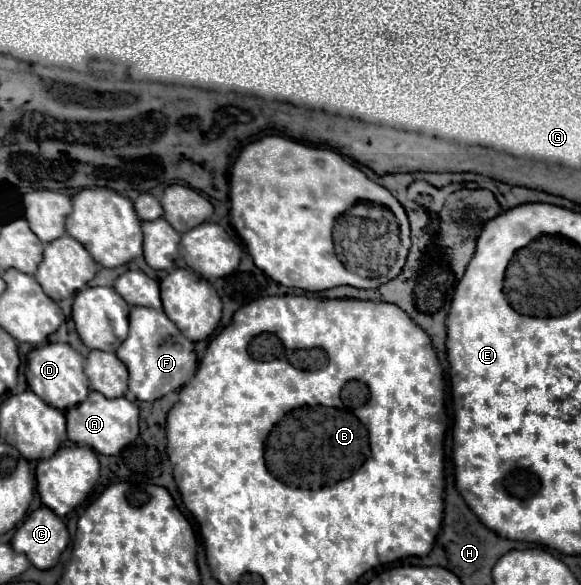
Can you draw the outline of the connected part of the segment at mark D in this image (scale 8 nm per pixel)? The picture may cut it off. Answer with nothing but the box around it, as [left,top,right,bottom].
[25,343,89,411]

